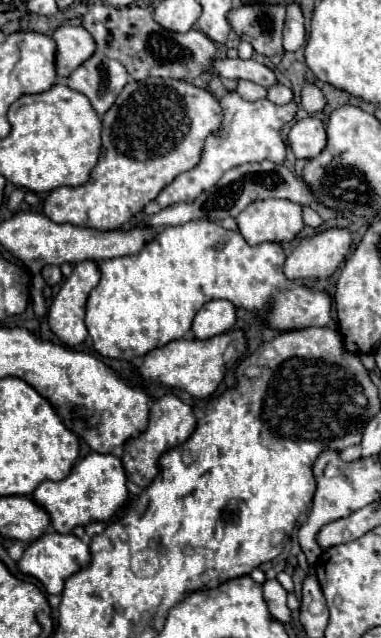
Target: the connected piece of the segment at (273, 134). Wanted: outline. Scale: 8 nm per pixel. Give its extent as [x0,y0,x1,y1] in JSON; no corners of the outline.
[144,91,298,215]

